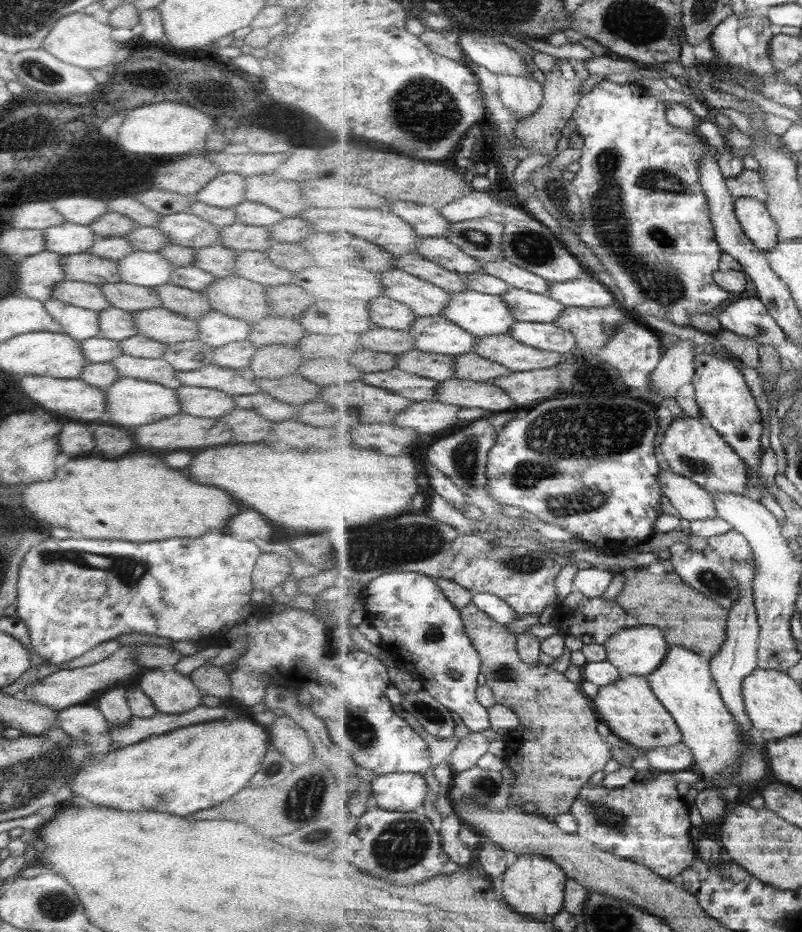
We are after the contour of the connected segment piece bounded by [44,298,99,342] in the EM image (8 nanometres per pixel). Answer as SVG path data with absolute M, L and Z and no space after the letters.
M54 298L44 302L47 314L60 326L62 334L73 340L83 341L97 337L97 312L79 308L71 304L62 304Z

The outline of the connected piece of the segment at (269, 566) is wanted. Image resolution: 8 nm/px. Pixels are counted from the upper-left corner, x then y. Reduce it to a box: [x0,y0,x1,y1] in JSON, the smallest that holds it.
[250,553,290,592]

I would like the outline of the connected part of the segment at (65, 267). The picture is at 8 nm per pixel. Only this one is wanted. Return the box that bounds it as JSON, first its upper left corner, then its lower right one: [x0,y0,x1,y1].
[59,252,119,286]

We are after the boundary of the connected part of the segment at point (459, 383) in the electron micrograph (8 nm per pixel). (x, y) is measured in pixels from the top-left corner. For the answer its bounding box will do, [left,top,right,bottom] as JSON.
[434,378,517,414]

